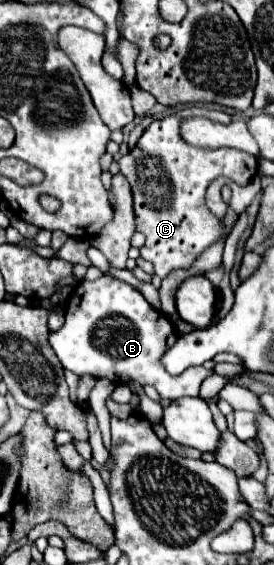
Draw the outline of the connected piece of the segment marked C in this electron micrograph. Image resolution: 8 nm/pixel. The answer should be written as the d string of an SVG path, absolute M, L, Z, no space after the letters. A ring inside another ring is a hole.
M183 108L161 120L151 122L137 146L121 156L119 174L123 174L133 190L133 210L135 210L135 230L145 234L145 246L141 248L141 258L155 266L155 276L165 278L175 268L189 268L197 254L207 246L217 242L221 234L231 228L235 218L229 218L223 226L213 212L205 206L207 186L219 178L233 178L239 186L247 186L257 174L257 158L241 150L199 150L189 146L179 136L179 124L189 116L205 116L221 124L229 124L231 116L219 110L207 108ZM169 176L169 188L167 188ZM169 190L169 200L167 200Z

